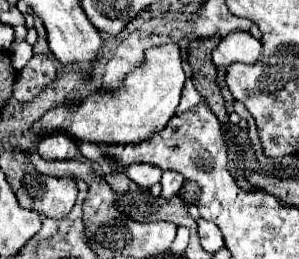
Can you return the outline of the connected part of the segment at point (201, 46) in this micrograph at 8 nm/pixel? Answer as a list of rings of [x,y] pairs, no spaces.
[[[203,37],[195,39],[187,45],[187,61],[193,71],[193,83],[197,91],[203,95],[205,103],[213,109],[213,113],[221,119],[221,123],[229,123],[227,111],[225,111],[225,101],[221,97],[221,91],[217,87],[217,69],[211,61],[211,49],[217,47],[219,37]]]

